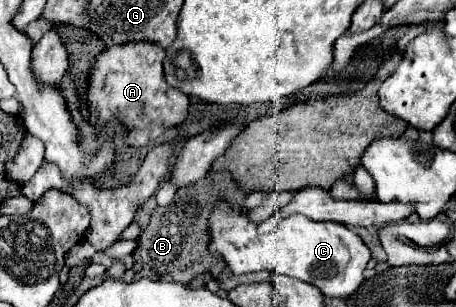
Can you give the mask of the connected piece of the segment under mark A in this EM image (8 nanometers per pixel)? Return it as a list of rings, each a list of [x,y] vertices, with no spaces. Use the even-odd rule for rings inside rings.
[[[129,42],[111,46],[101,56],[89,74],[89,120],[101,126],[111,116],[123,116],[131,128],[127,142],[131,146],[147,146],[151,140],[161,136],[167,128],[181,124],[189,112],[189,98],[167,84],[163,72],[163,58],[167,50],[151,42]]]

